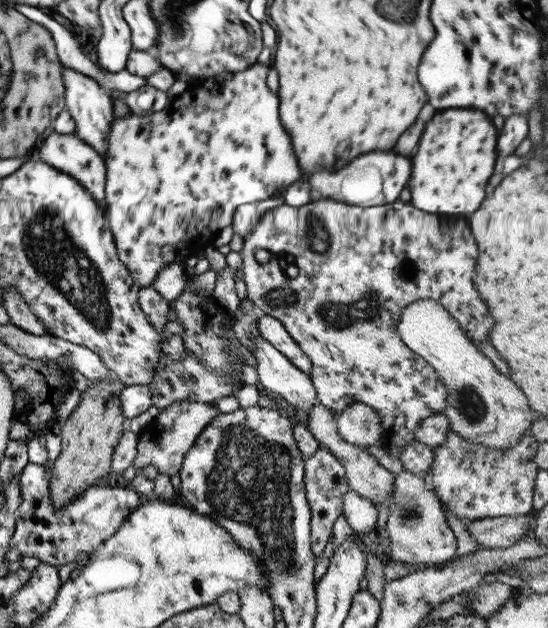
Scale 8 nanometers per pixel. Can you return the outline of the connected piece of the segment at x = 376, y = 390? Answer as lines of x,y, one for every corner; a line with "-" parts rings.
331,198
314,199
301,205
293,207
279,203
279,205
263,212
261,218
257,220
257,225
242,241
241,250
241,269
239,274
245,284
245,297
251,301
252,305
256,305
263,311
265,315
277,318
297,346
303,350
303,353
311,360
311,369
308,376
311,379
312,387
314,388
317,402
325,406
331,412
336,413
336,416
347,406
353,403
363,403
371,406
377,411
381,419
382,434
379,435
378,444
387,453
387,456
398,459
398,451
404,447
406,443
410,443
414,439
412,430
421,422
421,419
430,417
431,415
439,415
445,407
446,392
441,379
435,375
433,367
431,367
422,357
413,354
412,351
401,341
395,325
399,321
401,309
408,306
417,300
433,300
445,311
452,316
457,322
457,325
463,330
463,334
479,347
481,341
485,339
483,335
487,335
487,329
493,325
491,317
487,315
485,305
479,301
479,295
475,293
473,285
471,285
471,273
475,269
475,259
477,259
477,245
473,236
470,233
466,218
459,218
455,225
451,225
451,221
447,221
447,241
443,241
443,233
445,226
441,231
442,217
440,215
429,214
419,211
410,202
401,202
399,199
388,204
377,204
371,207
357,207
349,204
333,200

